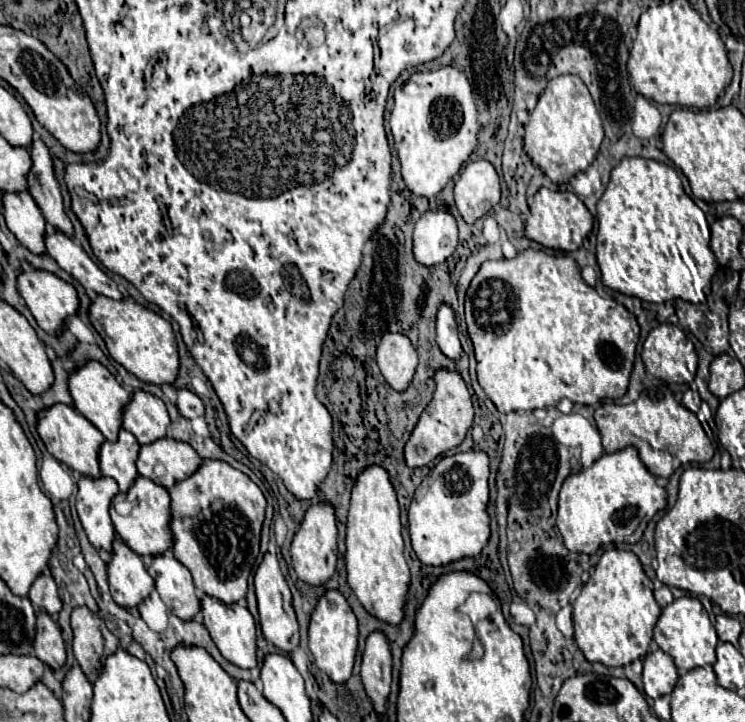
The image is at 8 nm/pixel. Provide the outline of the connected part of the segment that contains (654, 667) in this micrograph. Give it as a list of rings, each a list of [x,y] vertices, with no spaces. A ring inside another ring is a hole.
[[[663,650],[651,652],[643,660],[643,690],[649,698],[671,694],[677,684],[677,668],[673,658]]]

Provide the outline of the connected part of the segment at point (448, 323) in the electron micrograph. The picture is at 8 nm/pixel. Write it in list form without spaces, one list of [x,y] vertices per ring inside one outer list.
[[[443,304],[437,312],[437,346],[451,360],[457,360],[461,354],[461,342],[457,336],[455,314],[447,304]]]

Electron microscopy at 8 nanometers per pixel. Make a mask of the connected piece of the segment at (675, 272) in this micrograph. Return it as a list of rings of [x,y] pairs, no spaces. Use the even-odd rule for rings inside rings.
[[[623,158],[613,168],[607,190],[597,204],[597,222],[595,254],[605,286],[655,304],[673,298],[683,298],[695,304],[705,302],[718,268],[710,248],[710,225],[703,210],[685,194],[681,178],[673,168],[655,160]]]

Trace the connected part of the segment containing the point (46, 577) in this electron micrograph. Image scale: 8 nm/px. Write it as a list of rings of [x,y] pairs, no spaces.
[[[43,572],[33,582],[33,586],[29,590],[29,600],[35,608],[45,608],[45,612],[49,612],[49,614],[61,610],[61,600],[59,600],[57,586],[55,586],[51,572]]]

